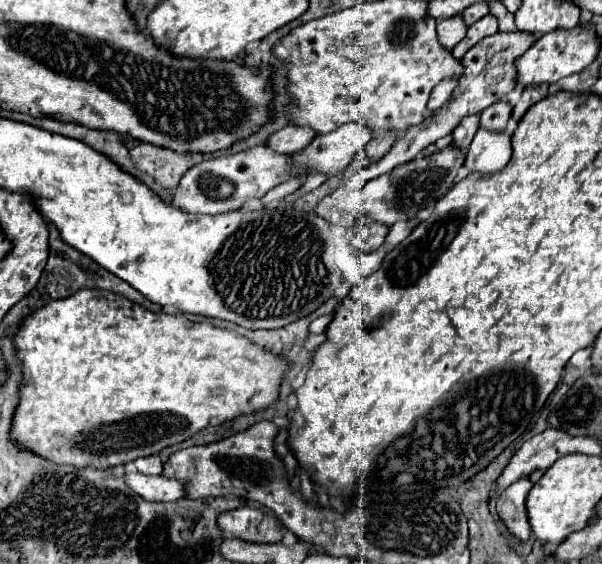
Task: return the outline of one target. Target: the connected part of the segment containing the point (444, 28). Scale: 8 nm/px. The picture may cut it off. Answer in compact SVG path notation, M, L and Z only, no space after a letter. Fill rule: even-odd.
M453 16L453 18L447 18L447 20L437 20L439 42L449 50L463 38L465 30L467 30L467 26L465 26L461 16Z

